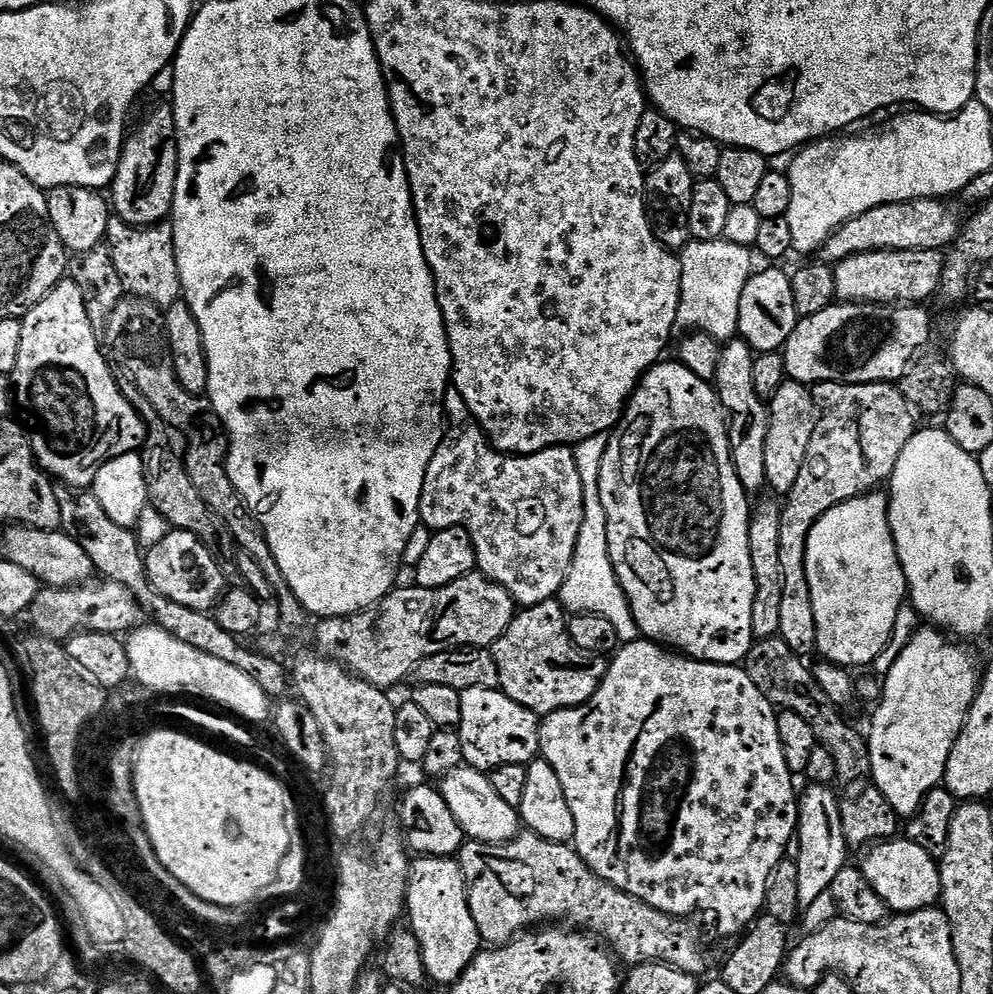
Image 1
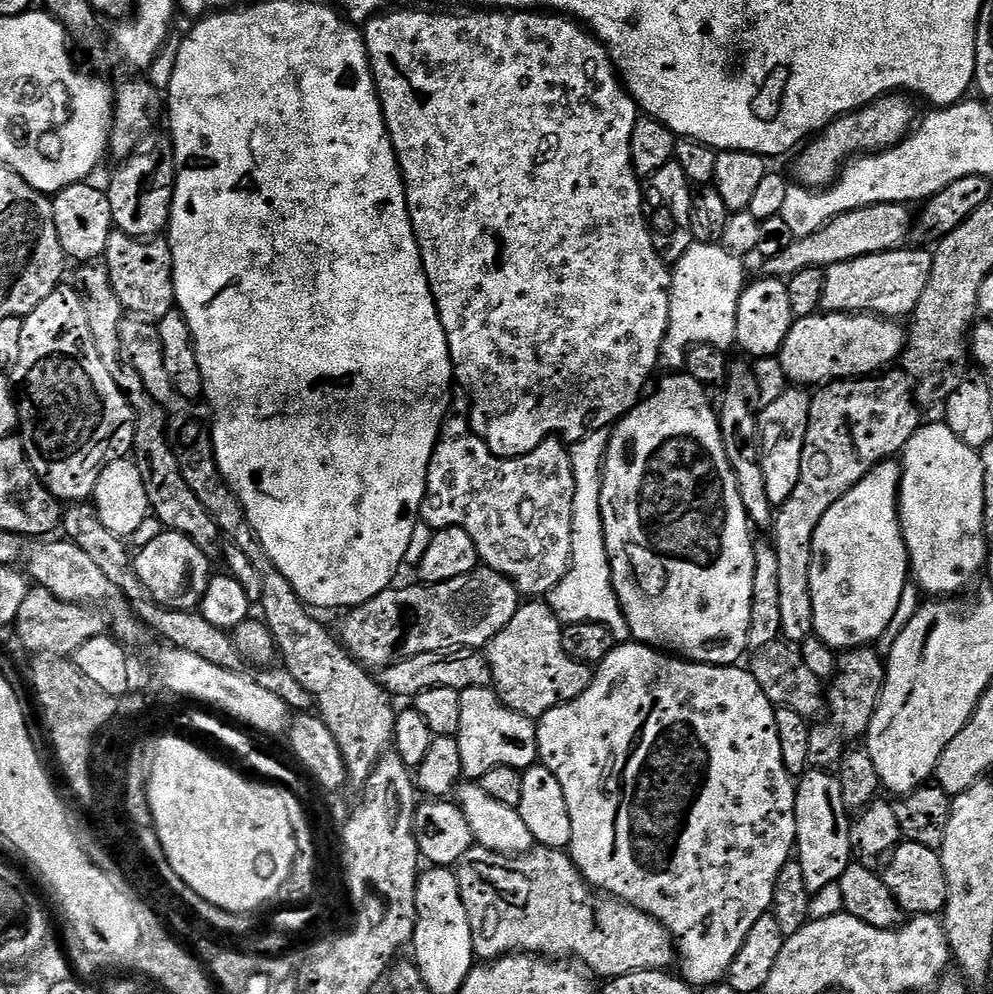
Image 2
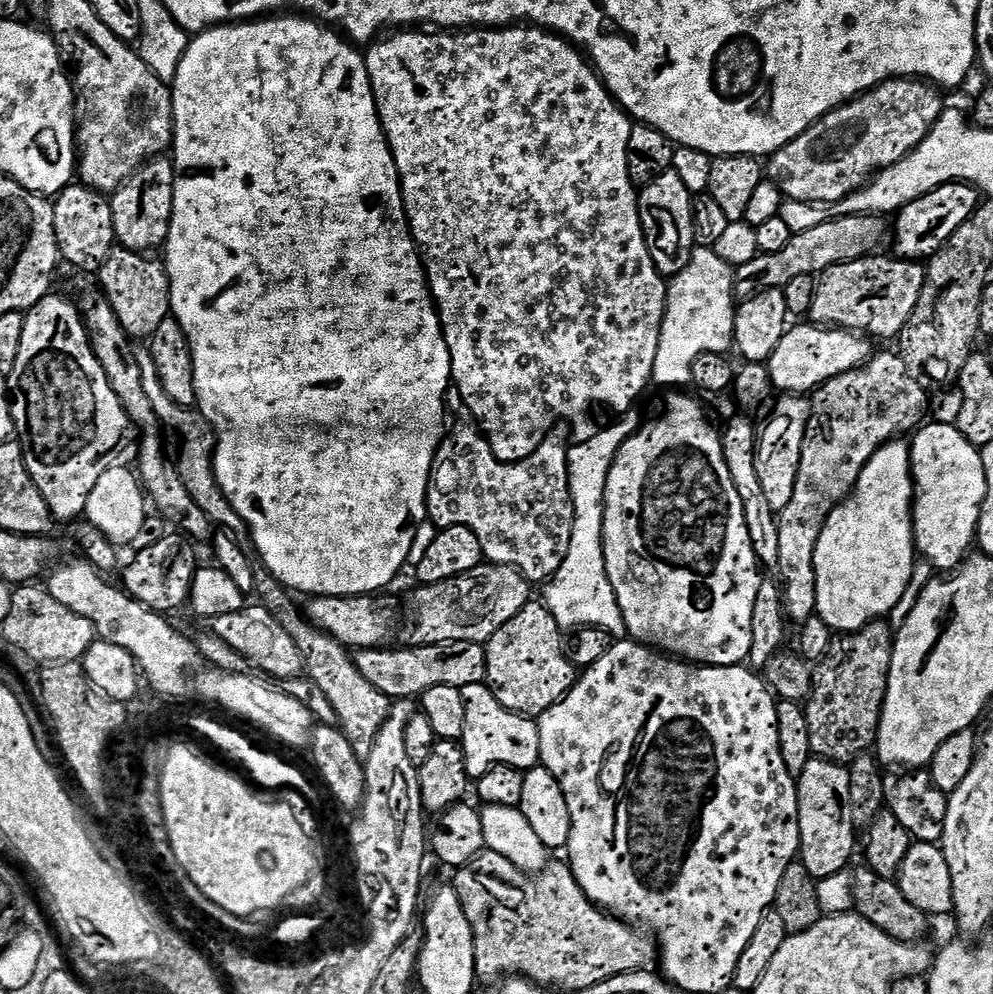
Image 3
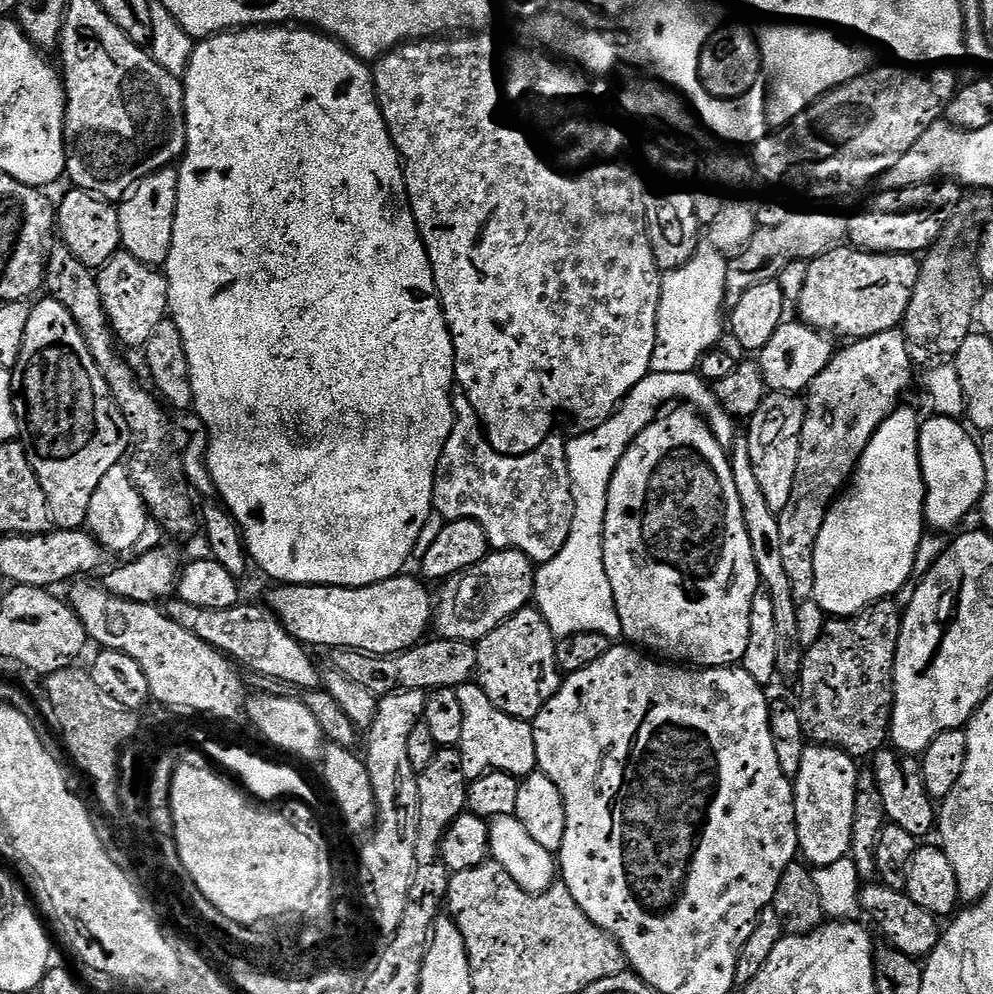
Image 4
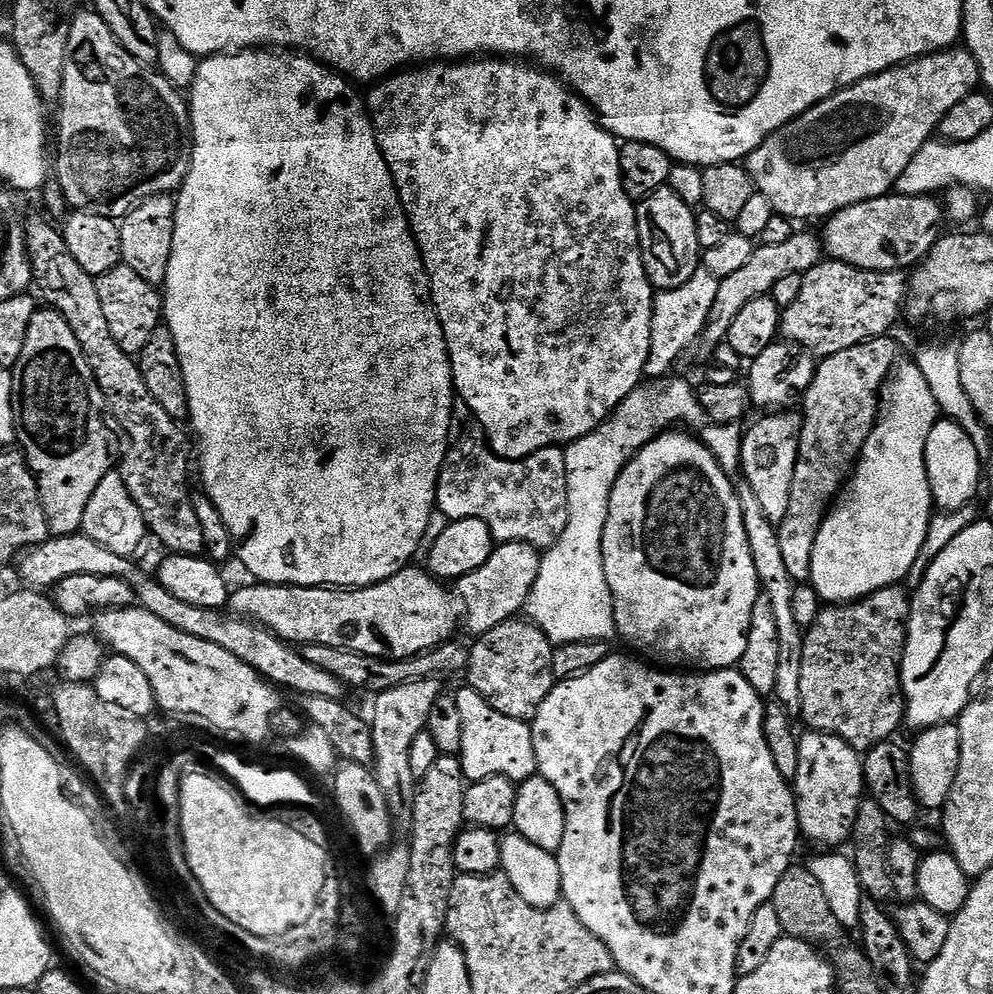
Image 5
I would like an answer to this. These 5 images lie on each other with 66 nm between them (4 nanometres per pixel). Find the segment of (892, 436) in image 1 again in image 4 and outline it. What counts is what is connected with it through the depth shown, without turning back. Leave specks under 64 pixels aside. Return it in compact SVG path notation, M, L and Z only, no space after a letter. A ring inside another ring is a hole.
M903 331L883 332L849 343L841 352L839 349L832 363L826 366L826 370L822 370L822 374L818 374L818 378L812 380L811 386L806 390L806 415L798 450L798 470L794 474L794 490L790 494L790 502L786 502L786 510L778 514L784 568L798 598L811 597L814 590L814 546L818 542L818 530L822 530L826 514L851 481L866 446L884 425L886 418L903 401L900 399L903 398L904 391L912 384L912 367L914 361L908 353L908 341L905 340Z

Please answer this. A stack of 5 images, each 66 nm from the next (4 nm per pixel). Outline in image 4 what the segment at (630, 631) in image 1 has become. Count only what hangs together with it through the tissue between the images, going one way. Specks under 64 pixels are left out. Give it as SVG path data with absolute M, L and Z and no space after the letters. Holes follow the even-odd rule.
M650 374L642 378L642 382L638 382L630 394L626 394L620 407L607 422L592 432L580 432L572 441L567 441L568 469L574 494L574 522L570 526L570 538L566 538L566 546L562 546L562 550L550 562L536 568L534 593L534 607L542 614L542 618L546 618L556 637L583 632L597 632L613 642L623 637L622 622L618 618L614 594L610 590L610 578L606 578L604 565L604 523L612 475L628 447L656 420L658 410L672 405L696 404L700 404L699 415L707 420L714 438L724 449L731 449L738 439L737 421L717 403L713 389L696 374Z

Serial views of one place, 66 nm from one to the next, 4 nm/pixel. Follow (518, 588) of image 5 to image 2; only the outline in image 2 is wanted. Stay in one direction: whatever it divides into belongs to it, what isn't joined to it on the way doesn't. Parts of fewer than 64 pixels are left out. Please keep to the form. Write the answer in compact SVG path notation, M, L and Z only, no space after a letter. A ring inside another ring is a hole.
M487 566L462 578L441 584L413 583L413 588L393 586L365 604L351 609L340 624L338 639L358 663L369 670L393 668L406 658L427 652L458 648L483 649L520 609L520 591L507 576Z

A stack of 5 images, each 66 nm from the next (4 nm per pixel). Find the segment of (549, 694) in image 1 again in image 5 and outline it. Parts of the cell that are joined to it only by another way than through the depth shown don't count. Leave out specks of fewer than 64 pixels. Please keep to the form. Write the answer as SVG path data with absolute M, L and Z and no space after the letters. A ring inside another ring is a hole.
M513 618L494 626L486 634L475 637L468 653L467 687L474 689L498 714L530 722L538 714L538 706L546 702L552 685L557 683L552 669L553 644L537 624L527 618Z

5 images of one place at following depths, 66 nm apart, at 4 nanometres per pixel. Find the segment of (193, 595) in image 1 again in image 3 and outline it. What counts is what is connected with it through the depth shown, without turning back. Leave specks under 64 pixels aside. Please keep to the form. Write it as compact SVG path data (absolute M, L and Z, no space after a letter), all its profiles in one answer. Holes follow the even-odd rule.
M180 534L164 536L148 544L128 564L122 587L129 596L161 614L172 614L175 608L189 603L194 574L198 567L193 541Z

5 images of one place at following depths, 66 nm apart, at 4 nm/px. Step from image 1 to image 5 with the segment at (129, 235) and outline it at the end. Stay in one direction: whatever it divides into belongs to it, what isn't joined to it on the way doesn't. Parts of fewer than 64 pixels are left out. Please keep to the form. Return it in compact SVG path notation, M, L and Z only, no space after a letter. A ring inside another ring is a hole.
M122 262L118 266L114 266L114 270L106 270L106 274L95 277L95 282L98 286L98 298L102 302L102 310L106 317L106 326L110 326L110 335L114 337L114 342L118 342L118 346L122 346L122 350L127 356L139 357L146 342L150 342L150 334L154 334L154 330L161 327L162 324L161 289L155 284L146 282L146 278L141 278L137 272L130 270L130 266L126 266Z

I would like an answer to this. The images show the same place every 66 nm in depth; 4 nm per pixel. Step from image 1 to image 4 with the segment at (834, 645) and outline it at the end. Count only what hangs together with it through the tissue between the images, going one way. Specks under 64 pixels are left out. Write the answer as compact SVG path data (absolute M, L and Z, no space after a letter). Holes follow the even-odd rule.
M897 407L874 434L846 491L818 530L812 596L829 617L858 616L878 601L895 597L910 578L916 551L926 536L920 469L922 416L904 407Z

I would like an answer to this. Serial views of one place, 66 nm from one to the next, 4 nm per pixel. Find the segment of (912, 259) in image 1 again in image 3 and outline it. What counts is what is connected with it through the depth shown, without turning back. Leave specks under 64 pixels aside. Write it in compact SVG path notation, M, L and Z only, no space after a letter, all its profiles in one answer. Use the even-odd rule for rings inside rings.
M880 255L863 256L860 260L841 260L839 264L825 268L816 281L811 323L847 328L850 332L867 334L872 338L881 336L884 340L891 336L892 339L899 337L910 314L914 314L914 306L918 306L926 268L915 260Z

